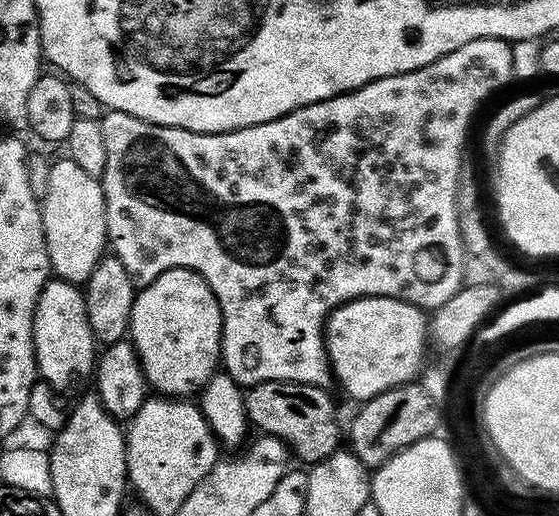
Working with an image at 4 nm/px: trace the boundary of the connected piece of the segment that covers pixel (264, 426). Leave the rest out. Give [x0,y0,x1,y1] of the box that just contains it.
[244,381,342,463]

